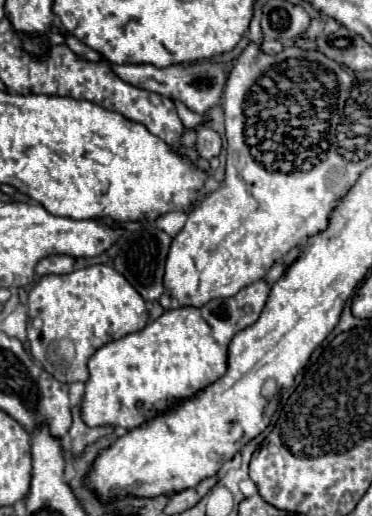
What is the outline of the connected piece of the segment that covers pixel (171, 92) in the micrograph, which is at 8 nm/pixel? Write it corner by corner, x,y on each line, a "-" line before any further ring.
201,62
201,64
175,64
167,68
155,68
151,64
111,64
111,70
125,80
127,84
133,84
137,88
157,92
167,98
179,98
189,110
201,114
211,106
217,106
221,100
221,92
225,86
225,68
223,64
211,64
211,62

